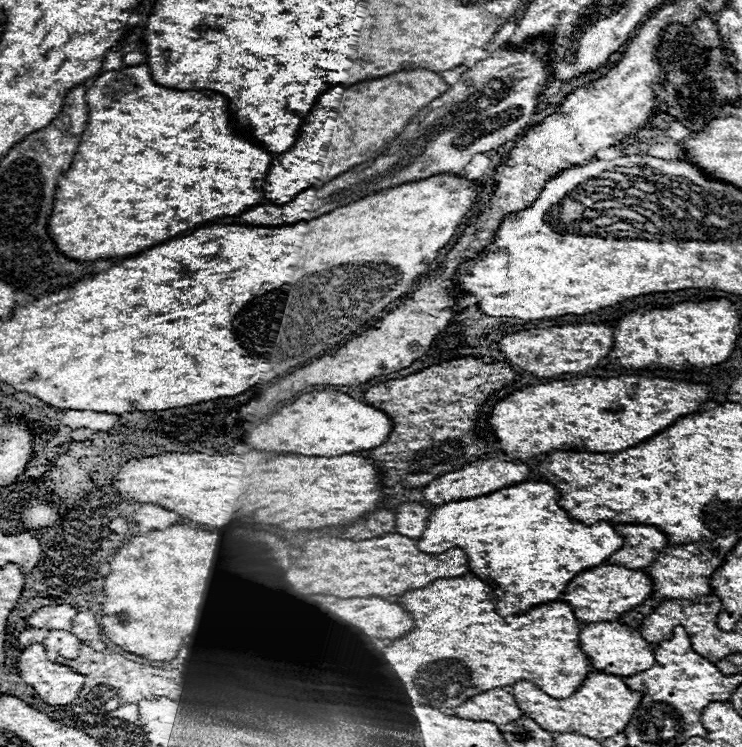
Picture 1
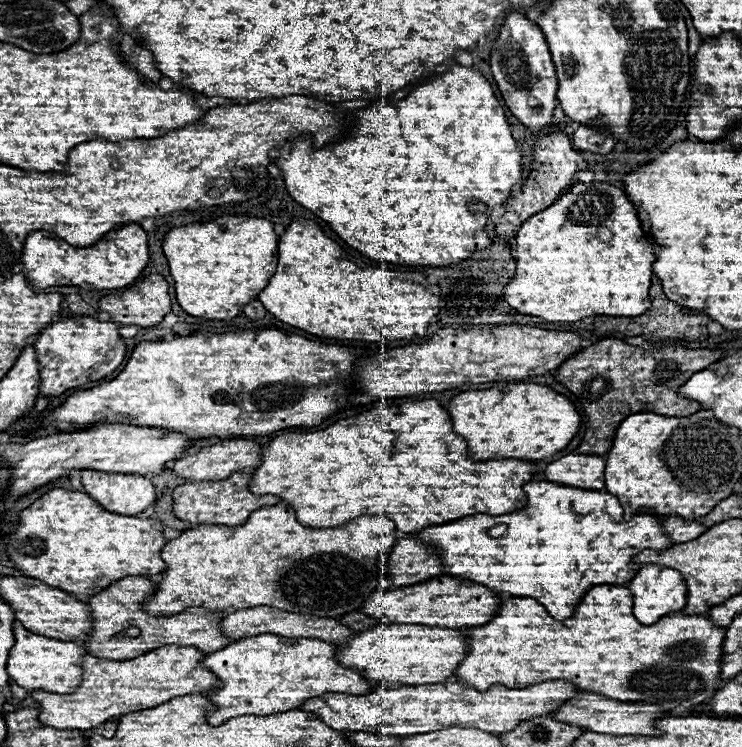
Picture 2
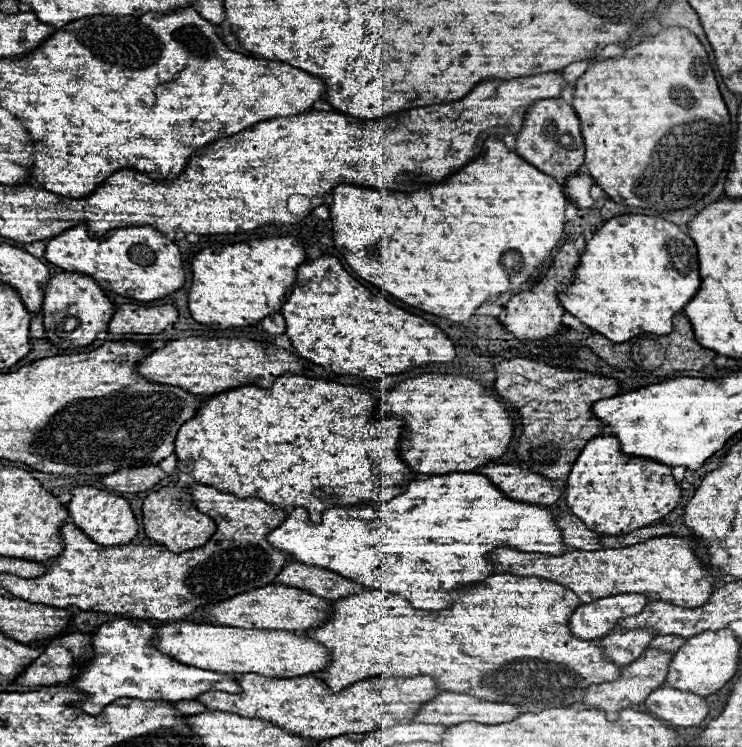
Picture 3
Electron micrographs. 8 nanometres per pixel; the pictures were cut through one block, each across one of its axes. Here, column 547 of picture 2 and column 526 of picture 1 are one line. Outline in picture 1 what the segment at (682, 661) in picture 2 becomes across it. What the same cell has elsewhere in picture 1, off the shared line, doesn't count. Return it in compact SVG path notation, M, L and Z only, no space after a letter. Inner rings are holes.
M476 576L438 578L424 588L404 592L396 598L396 602L412 614L414 632L390 640L382 656L404 684L404 690L412 702L434 706L438 710L450 710L470 696L492 688L512 686L518 680L528 680L536 684L552 698L568 698L584 682L586 674L594 670L578 644L580 624L576 622L572 608L564 602L548 602L542 606L534 606L524 614L500 618L494 612L492 588Z

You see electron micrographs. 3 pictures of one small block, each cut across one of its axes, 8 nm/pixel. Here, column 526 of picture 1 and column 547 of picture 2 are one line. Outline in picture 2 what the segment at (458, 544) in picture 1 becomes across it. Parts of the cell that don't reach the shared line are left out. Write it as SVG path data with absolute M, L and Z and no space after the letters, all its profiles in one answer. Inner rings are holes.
M528 482L524 484L524 492L528 494L528 506L522 512L506 516L476 514L472 518L468 516L450 524L424 528L422 532L414 534L414 538L426 544L434 544L434 548L440 550L440 558L444 560L448 576L464 576L468 580L476 580L478 584L488 584L488 588L496 588L498 592L508 592L520 598L534 598L550 612L554 620L566 620L572 616L580 604L580 598L592 586L630 582L642 568L642 564L632 562L640 550L664 550L674 546L672 538L664 532L660 516L638 514L632 520L624 520L618 498L608 492L580 490L552 482ZM498 524L504 524L506 532L494 538L488 532Z

